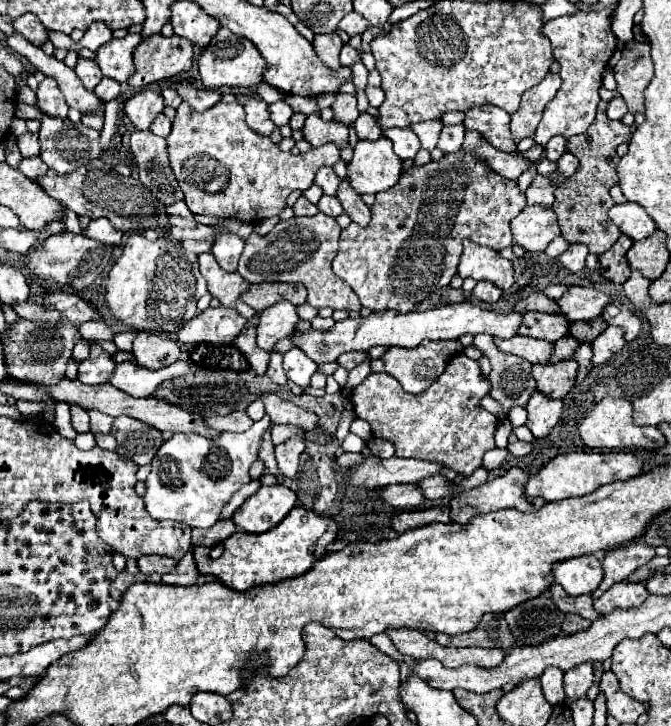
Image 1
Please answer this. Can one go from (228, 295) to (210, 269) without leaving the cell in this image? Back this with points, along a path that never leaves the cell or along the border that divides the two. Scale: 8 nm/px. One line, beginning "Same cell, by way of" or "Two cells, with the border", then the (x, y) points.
Same cell, by way of (216, 284)

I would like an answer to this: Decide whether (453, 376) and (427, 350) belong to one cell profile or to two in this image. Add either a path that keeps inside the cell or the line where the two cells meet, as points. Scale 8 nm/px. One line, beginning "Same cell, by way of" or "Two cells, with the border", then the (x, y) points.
Two cells, with the border (371, 373), (393, 376), (406, 390), (406, 393), (417, 395), (424, 392), (441, 376), (449, 360), (453, 359), (453, 356), (463, 352)

